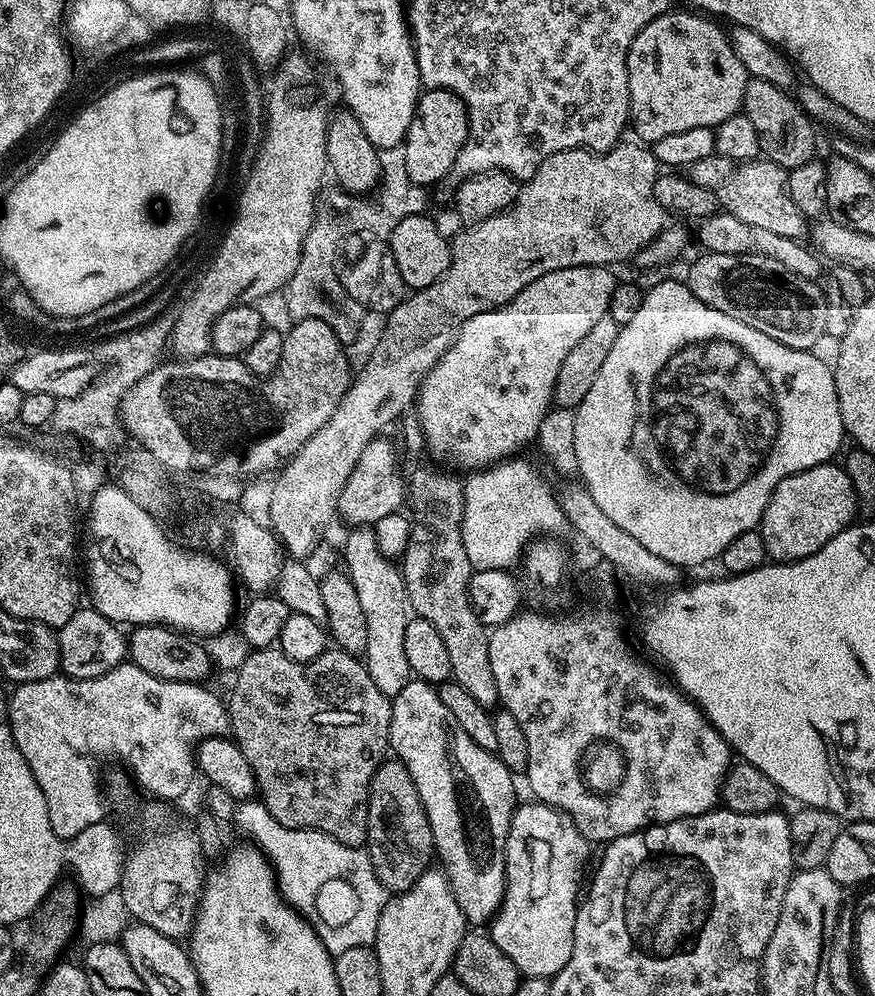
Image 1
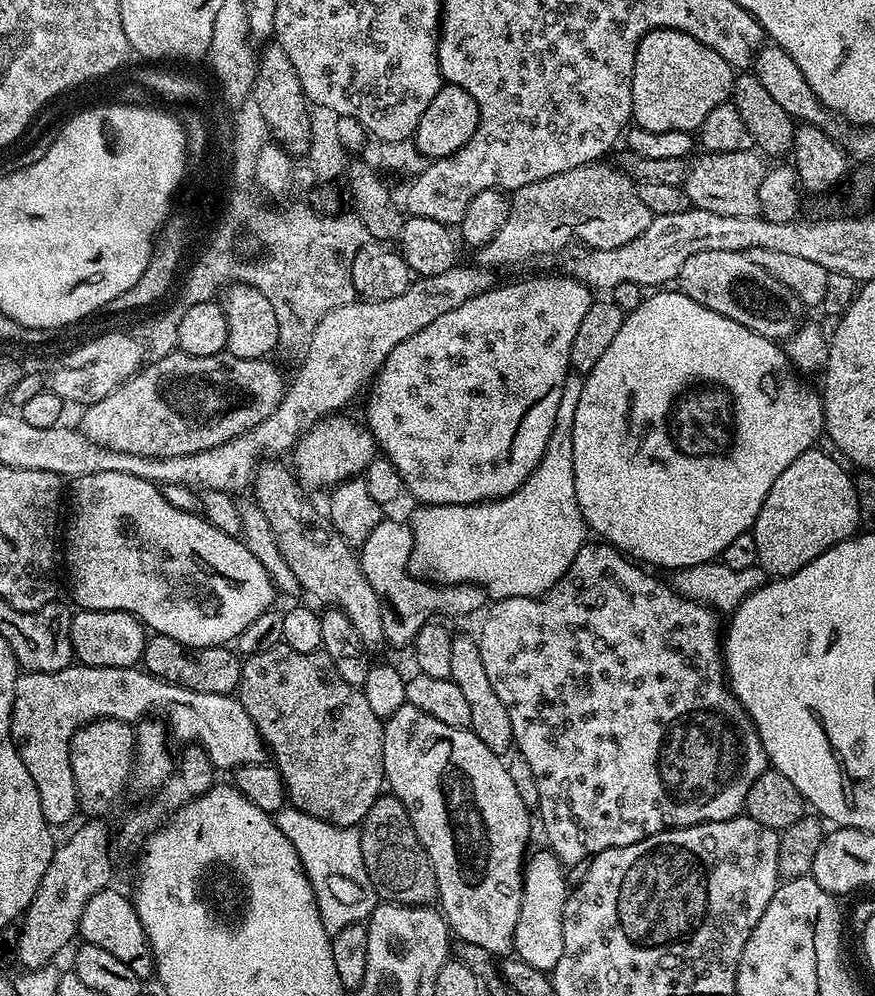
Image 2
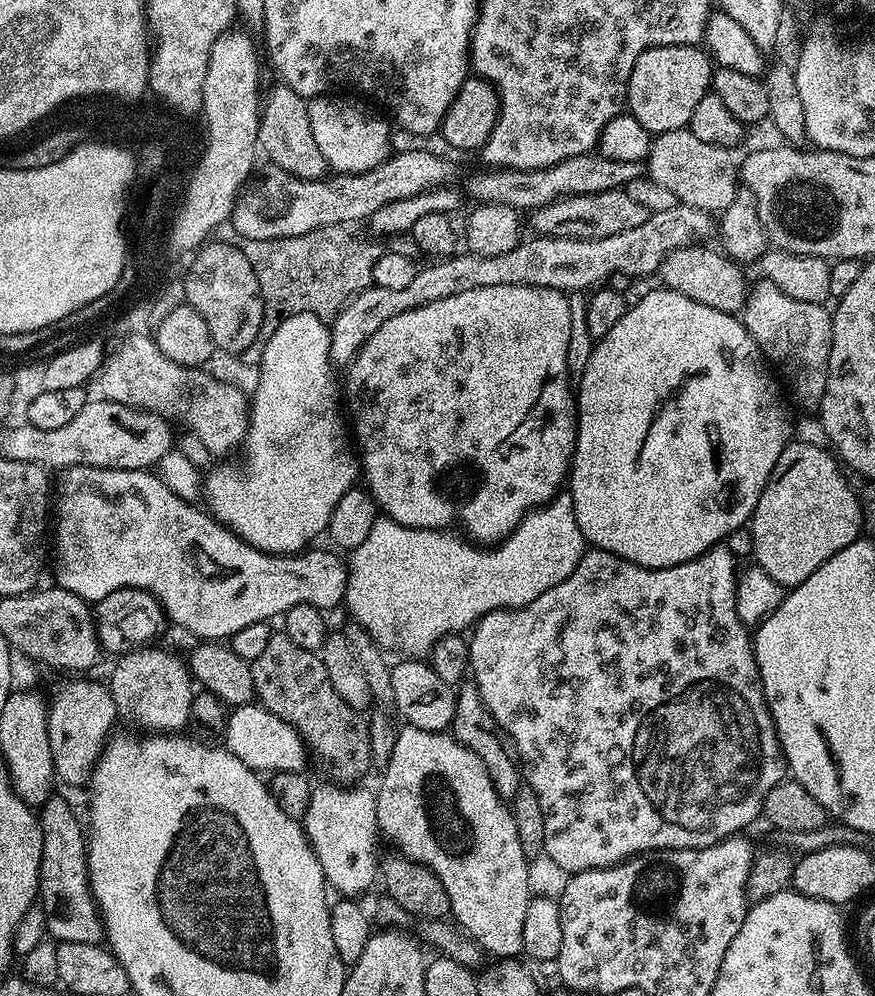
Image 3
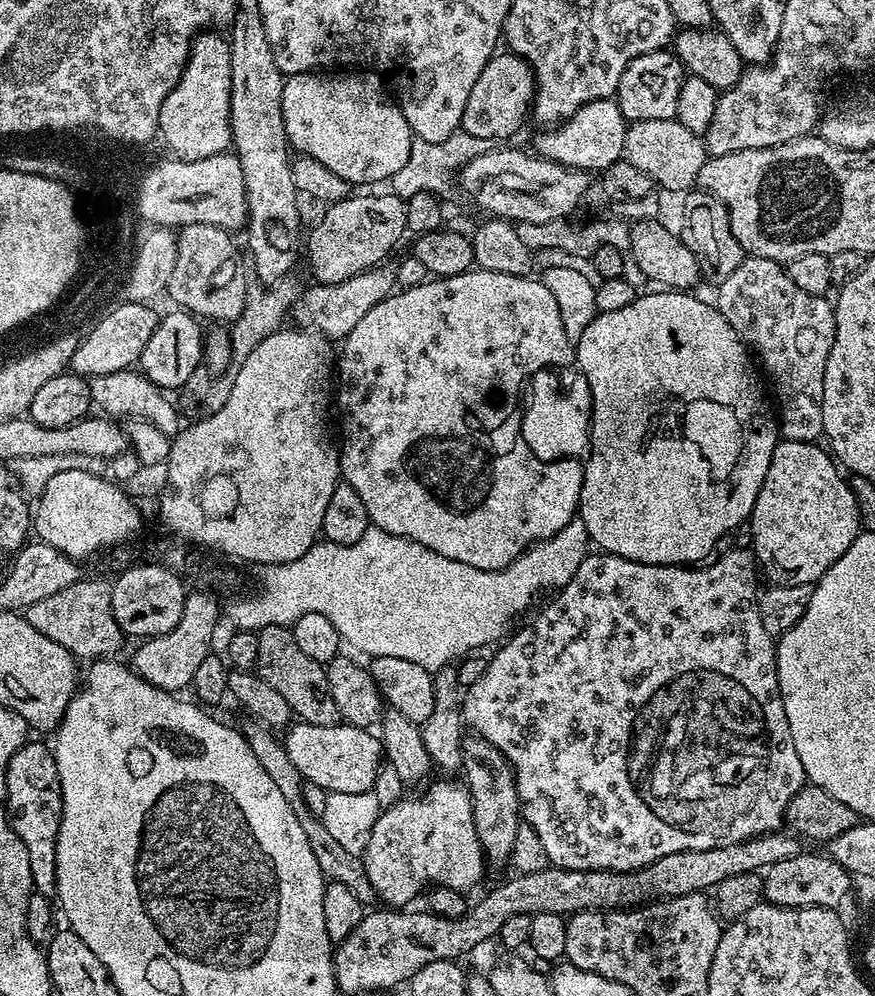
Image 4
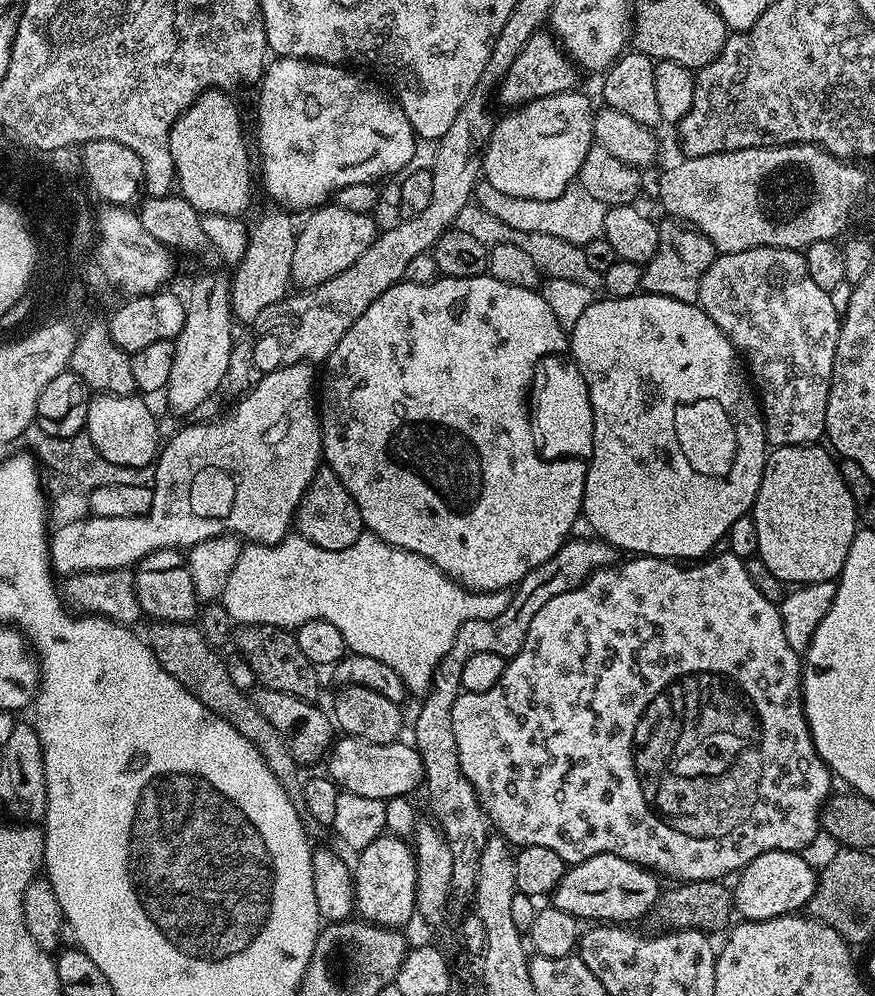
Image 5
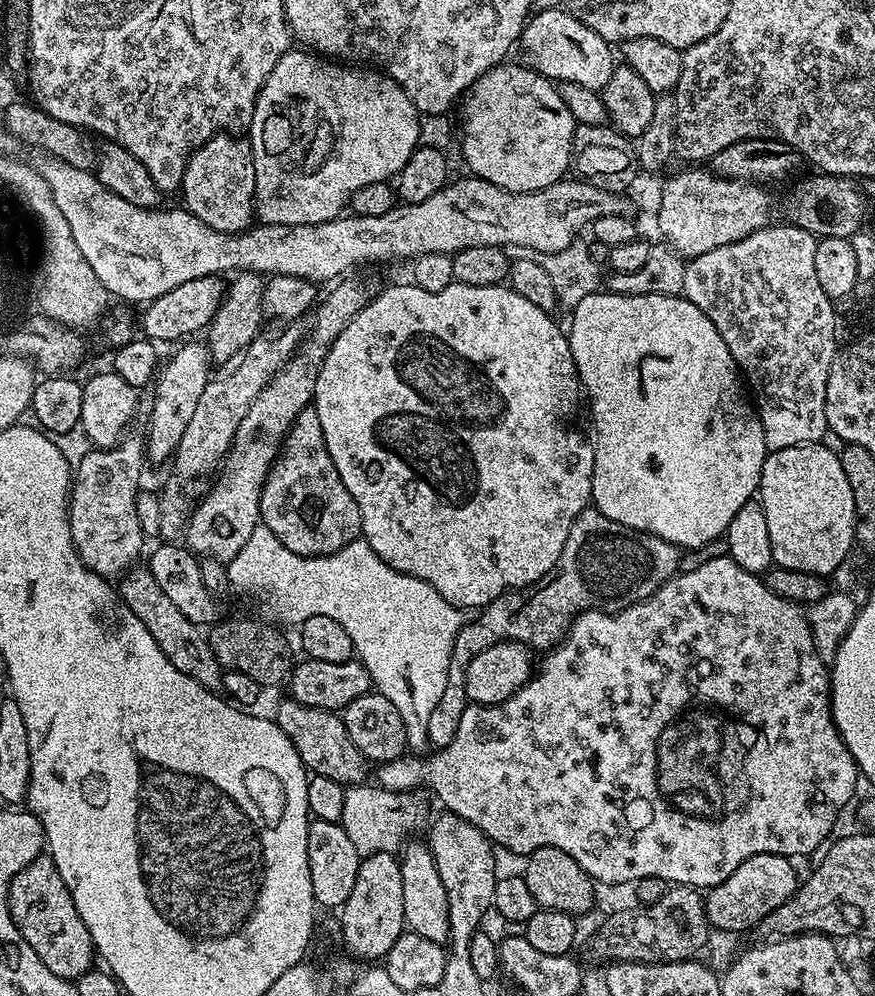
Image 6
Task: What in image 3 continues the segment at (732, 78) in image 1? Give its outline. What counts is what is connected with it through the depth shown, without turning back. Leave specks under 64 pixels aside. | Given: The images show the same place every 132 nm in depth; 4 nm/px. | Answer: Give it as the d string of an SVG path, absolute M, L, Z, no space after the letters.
M671 44L648 48L638 54L634 70L630 70L627 111L653 134L687 128L694 109L712 86L714 61L703 47L691 44Z

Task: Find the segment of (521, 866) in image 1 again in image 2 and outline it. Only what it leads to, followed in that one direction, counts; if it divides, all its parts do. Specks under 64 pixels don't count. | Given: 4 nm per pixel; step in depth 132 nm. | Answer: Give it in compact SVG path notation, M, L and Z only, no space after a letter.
M551 850L536 852L527 857L524 865L524 889L522 890L522 906L518 914L518 926L514 926L514 942L512 947L515 955L522 962L534 966L538 970L551 973L554 966L558 966L558 958L562 958L562 910L566 906L566 898L570 891L568 880L564 877L565 865Z

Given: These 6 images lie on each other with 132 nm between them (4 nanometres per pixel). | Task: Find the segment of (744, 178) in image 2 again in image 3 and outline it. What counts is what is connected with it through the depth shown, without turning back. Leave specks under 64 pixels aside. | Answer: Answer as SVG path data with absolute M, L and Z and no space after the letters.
M679 128L661 132L653 139L646 172L654 182L670 190L677 202L709 214L723 213L738 200L738 160L732 155L733 149L702 142L687 128Z

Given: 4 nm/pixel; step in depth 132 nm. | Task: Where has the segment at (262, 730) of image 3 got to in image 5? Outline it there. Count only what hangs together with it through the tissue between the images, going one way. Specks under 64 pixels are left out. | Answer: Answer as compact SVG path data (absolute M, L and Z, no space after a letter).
M341 735L326 753L326 775L337 788L350 794L362 794L362 798L389 800L408 796L424 779L422 758L411 743L375 744L362 738Z

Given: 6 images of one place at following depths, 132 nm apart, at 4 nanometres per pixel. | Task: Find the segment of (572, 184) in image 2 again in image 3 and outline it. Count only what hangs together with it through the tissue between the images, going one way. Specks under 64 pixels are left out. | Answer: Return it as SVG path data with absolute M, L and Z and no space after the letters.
M623 190L565 196L564 199L537 208L531 213L531 231L542 236L569 236L575 240L610 238L610 234L622 234L622 230L634 230L634 226L642 226L649 215L646 209L638 206L638 202L631 200Z

